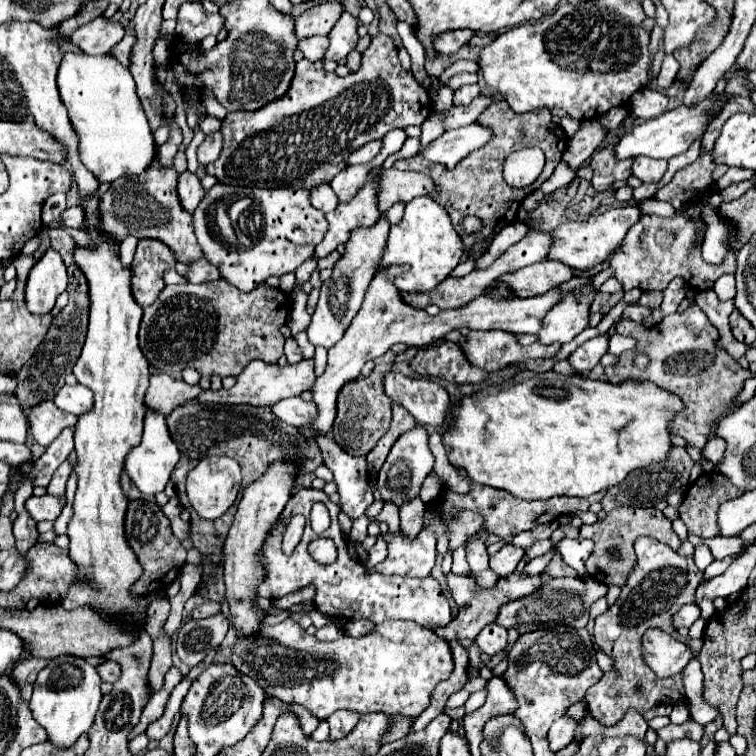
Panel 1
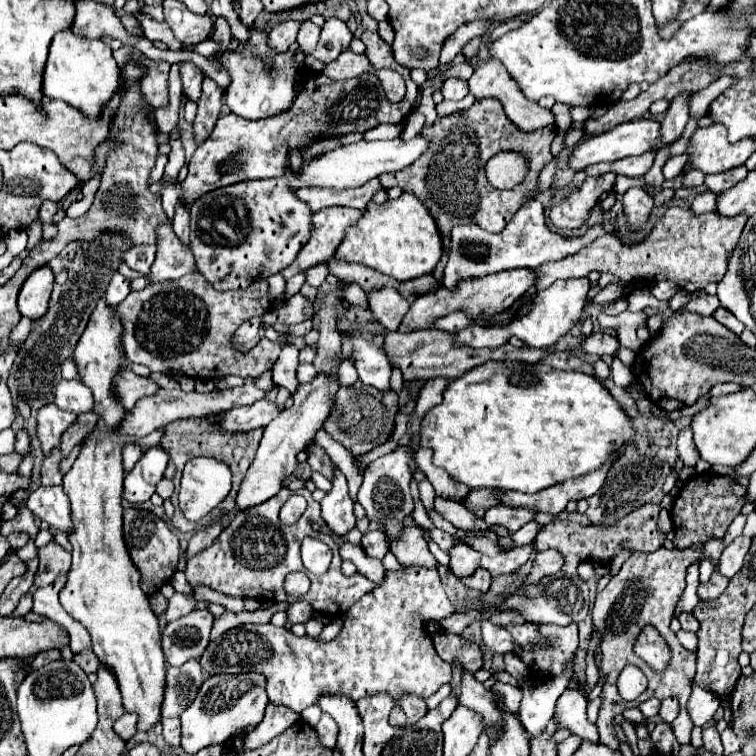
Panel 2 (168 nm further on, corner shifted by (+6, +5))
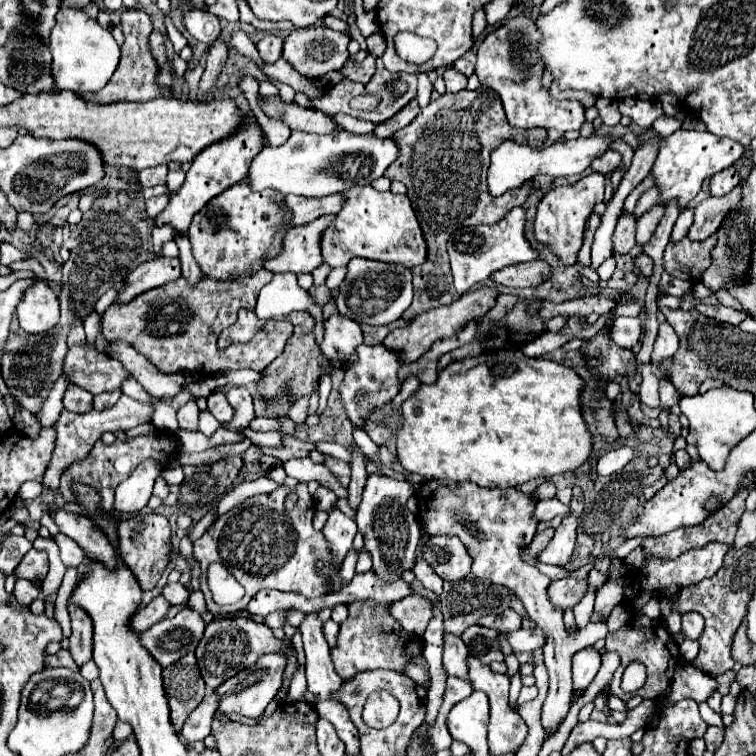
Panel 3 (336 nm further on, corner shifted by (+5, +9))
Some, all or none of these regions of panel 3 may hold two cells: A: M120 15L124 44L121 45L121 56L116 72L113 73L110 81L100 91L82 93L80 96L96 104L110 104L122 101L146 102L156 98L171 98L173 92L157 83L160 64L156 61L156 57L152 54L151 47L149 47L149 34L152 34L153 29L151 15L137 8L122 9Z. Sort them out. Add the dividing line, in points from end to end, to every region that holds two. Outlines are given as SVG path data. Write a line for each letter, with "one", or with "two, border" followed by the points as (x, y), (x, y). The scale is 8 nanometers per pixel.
A: one

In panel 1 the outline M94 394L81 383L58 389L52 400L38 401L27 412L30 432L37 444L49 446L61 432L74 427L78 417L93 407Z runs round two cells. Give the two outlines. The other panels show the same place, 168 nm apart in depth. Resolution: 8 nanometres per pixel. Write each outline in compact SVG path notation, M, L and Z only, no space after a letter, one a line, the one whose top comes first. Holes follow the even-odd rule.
M81 383L69 386L65 384L58 389L54 397L54 404L64 412L75 414L79 417L93 407L94 394L90 388Z
M54 399L38 401L27 412L30 432L37 444L49 446L61 432L68 427L74 427L78 417L57 408Z

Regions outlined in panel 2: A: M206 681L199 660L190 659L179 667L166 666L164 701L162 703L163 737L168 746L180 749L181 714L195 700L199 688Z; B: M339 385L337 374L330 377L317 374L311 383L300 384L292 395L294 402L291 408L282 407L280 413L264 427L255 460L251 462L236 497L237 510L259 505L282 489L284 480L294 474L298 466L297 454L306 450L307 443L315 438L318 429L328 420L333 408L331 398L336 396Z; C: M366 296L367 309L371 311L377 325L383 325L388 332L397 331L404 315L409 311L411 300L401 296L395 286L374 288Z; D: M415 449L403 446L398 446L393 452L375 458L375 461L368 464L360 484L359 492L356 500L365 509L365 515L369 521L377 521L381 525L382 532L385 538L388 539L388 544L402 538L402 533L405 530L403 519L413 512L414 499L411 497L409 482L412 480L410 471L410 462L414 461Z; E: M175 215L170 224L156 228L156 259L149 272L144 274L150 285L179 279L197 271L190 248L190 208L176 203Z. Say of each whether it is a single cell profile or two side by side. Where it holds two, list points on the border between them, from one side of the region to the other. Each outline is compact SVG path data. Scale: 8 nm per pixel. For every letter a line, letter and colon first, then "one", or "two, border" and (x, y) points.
A: one
B: one
C: one
D: one
E: two, border (171, 223), (174, 235), (187, 246)

